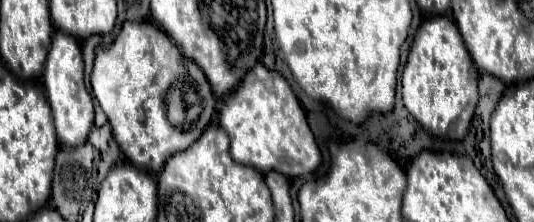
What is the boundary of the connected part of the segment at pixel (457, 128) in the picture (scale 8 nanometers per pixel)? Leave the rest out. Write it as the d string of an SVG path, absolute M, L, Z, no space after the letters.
M430 16L420 24L402 72L402 96L406 110L432 136L452 140L462 140L466 136L478 102L478 68L452 18Z

